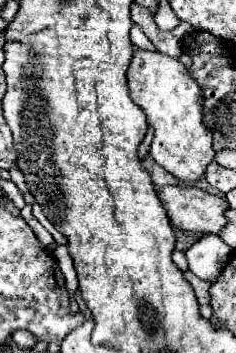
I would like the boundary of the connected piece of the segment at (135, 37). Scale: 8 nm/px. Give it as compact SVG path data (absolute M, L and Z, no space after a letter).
M134 24L130 30L130 40L135 47L151 52L156 51L156 48L137 24Z

